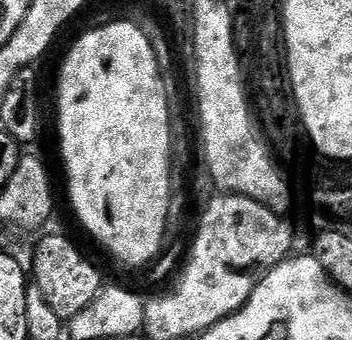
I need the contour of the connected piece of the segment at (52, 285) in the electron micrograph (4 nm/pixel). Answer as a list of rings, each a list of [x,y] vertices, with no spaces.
[[[43,237],[31,257],[29,277],[34,288],[44,297],[60,319],[69,319],[83,310],[99,293],[99,273],[79,254],[79,249],[67,237]]]

